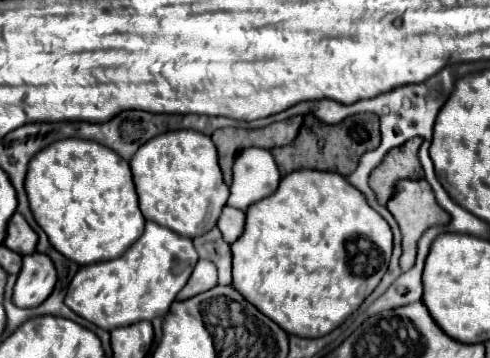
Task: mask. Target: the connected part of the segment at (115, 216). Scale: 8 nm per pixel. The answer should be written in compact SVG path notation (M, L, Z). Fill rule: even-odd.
M69 137L39 151L27 167L25 191L31 213L47 233L49 243L79 265L123 255L141 237L145 227L129 163L95 141Z

